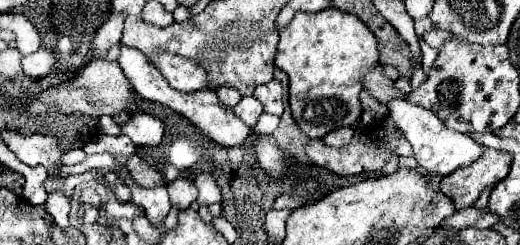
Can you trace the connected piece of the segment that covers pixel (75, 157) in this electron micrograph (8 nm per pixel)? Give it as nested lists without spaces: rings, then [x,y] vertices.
[[[76,148],[76,150],[68,150],[62,158],[60,158],[60,164],[80,164],[82,160],[86,158],[86,152],[82,148]]]

